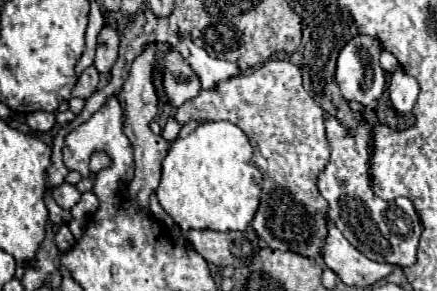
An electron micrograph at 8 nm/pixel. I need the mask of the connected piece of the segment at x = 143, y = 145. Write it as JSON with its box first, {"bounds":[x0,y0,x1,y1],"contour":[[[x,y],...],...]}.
{"bounds":[117,45,169,207],"contour":[[[147,45],[145,51],[133,61],[129,79],[125,81],[123,91],[117,97],[123,107],[123,133],[127,135],[127,139],[131,141],[135,149],[135,179],[131,181],[129,197],[135,199],[141,207],[149,207],[149,195],[157,189],[161,181],[161,163],[169,149],[169,143],[161,135],[151,133],[149,129],[149,121],[153,121],[157,113],[157,95],[155,95],[155,85],[151,79],[153,61],[155,61],[155,45]]]}

